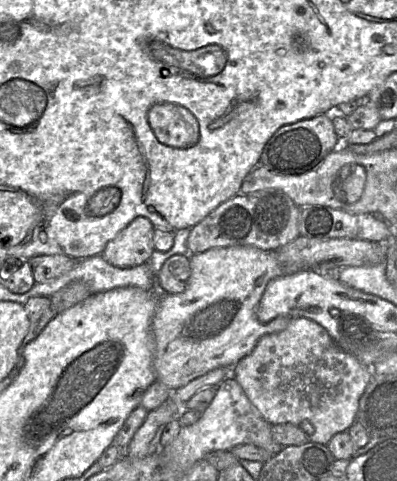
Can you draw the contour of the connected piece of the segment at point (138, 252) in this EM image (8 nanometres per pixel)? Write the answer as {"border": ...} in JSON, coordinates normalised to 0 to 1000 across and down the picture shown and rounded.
{"border":[[[340,453],[272,503],[257,532],[302,557],[370,547],[388,522],[388,474],[373,455]]]}

